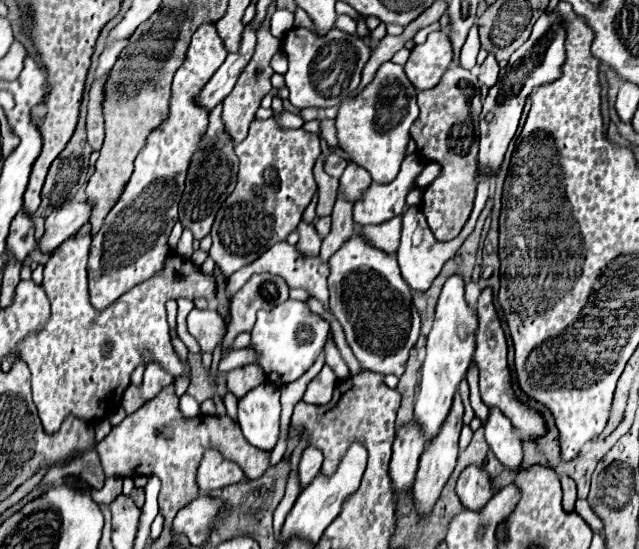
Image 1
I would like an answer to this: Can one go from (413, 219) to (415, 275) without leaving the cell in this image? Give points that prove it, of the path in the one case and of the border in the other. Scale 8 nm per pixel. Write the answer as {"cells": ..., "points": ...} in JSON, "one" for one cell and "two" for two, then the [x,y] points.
{"cells":"one","points":[[406,248]]}

